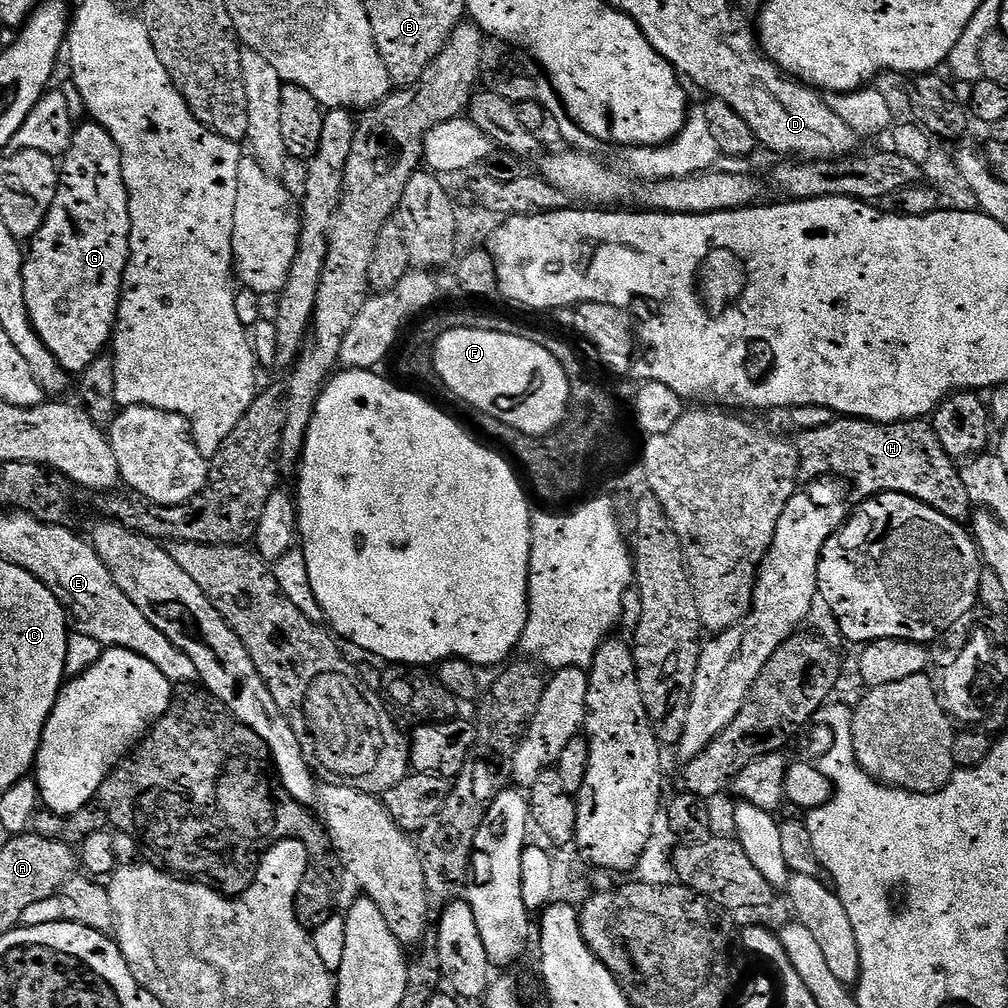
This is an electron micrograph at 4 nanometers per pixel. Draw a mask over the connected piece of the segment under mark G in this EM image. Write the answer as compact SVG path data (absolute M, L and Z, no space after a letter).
M87 123L77 127L70 150L62 157L60 188L43 226L30 241L32 252L30 248L24 261L28 316L44 345L69 374L84 372L90 362L105 355L112 343L132 233L128 187L122 178L122 158L118 146L102 125Z

